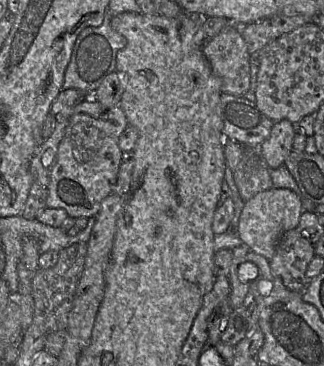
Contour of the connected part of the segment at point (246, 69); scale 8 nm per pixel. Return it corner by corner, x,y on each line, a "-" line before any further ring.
225,28
202,47
202,52
222,80
222,93
244,96
250,88
250,57
239,28

